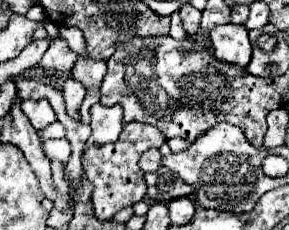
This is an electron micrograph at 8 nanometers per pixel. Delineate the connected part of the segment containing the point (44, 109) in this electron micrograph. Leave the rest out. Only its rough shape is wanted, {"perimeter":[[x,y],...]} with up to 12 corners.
{"perimeter":[[46,99],[24,101],[26,117],[34,129],[56,121]]}

